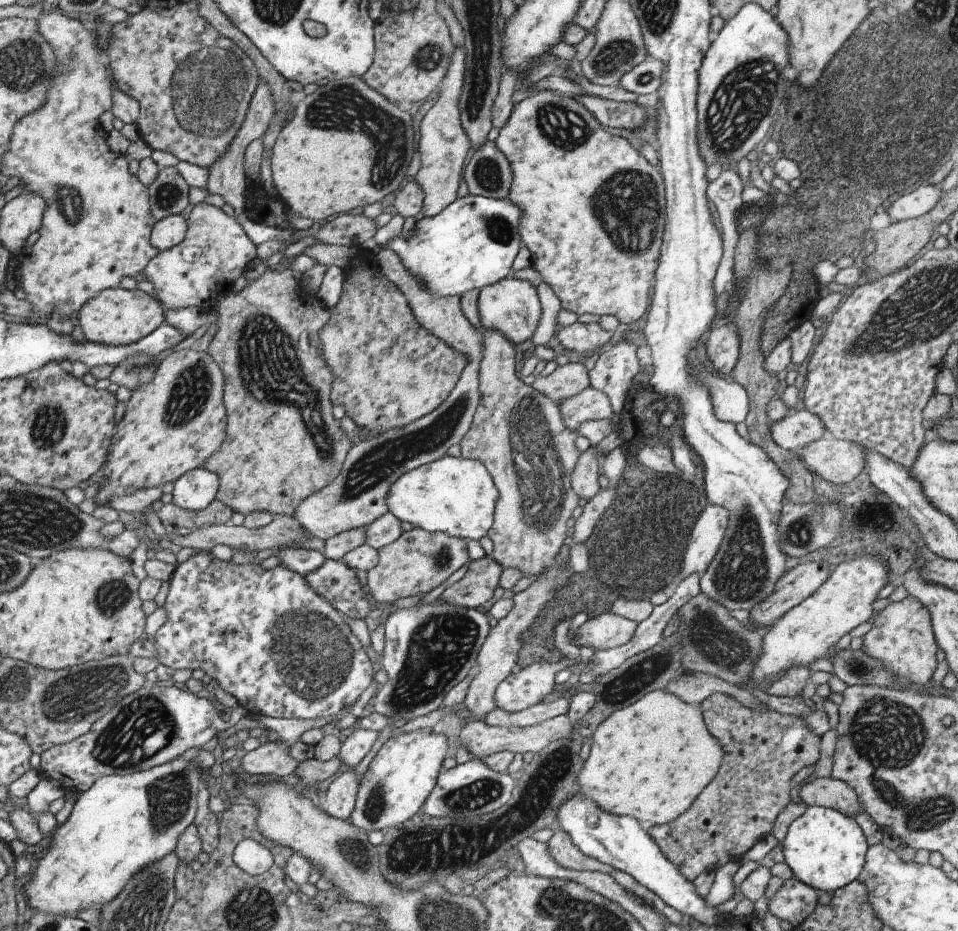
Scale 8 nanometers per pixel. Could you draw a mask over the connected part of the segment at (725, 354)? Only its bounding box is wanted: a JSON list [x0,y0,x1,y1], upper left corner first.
[706,324,741,377]

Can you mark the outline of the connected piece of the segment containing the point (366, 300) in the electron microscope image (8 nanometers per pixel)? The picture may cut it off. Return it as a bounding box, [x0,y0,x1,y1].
[320,260,467,435]

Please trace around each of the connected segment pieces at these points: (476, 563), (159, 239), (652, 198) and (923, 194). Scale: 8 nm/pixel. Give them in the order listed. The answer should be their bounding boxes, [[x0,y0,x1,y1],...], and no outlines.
[[439,557,503,609],[150,215,187,251],[495,91,666,325],[888,184,941,224]]

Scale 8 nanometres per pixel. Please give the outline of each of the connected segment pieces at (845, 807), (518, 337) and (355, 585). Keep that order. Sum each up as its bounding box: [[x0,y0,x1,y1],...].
[[799,776,865,819],[478,276,541,347],[302,559,371,620]]

